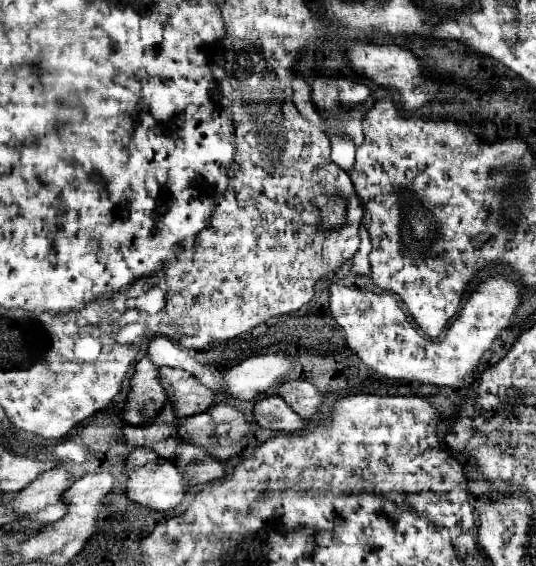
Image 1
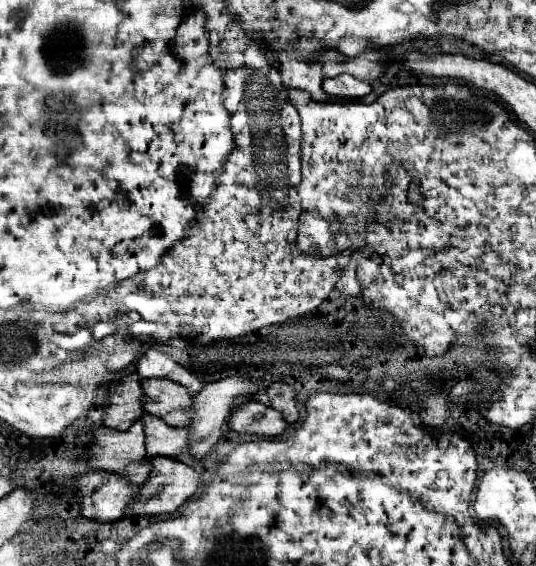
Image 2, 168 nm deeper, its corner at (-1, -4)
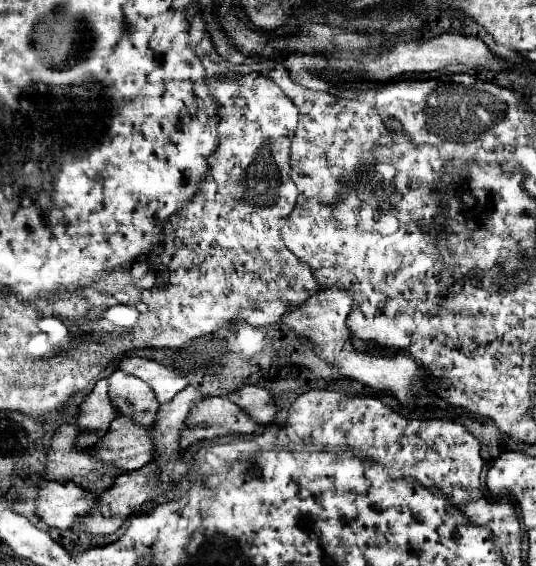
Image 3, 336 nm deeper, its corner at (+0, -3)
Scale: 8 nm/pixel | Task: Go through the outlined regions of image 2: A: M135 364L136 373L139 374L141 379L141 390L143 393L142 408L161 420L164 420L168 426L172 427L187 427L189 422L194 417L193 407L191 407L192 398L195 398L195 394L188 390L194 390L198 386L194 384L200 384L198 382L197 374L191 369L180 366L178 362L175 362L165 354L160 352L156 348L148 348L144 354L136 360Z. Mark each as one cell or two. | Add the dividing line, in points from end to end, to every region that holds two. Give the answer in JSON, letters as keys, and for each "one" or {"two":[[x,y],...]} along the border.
{"A":{"two":[[141,379],[166,377],[187,390]]}}

